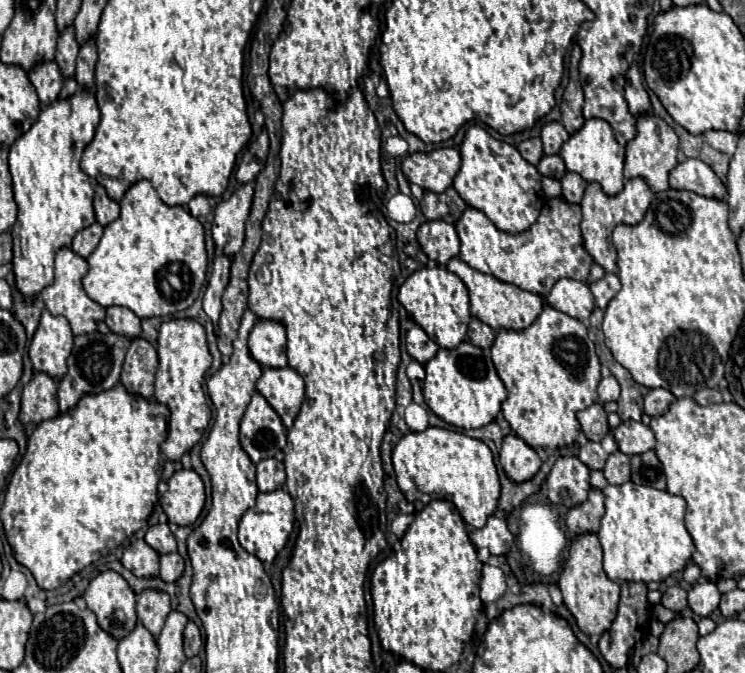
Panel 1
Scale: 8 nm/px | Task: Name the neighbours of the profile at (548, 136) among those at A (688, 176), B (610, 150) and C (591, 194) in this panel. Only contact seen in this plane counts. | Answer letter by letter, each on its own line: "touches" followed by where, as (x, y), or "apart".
A: apart
B: touches (563, 144)
C: apart

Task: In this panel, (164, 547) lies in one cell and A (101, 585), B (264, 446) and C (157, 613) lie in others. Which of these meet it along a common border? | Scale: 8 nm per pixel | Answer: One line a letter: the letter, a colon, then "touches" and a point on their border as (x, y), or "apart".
A: apart
B: apart
C: apart

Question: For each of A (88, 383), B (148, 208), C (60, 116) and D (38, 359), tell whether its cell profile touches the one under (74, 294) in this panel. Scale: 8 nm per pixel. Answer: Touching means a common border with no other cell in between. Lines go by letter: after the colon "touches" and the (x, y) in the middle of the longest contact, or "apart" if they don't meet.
A: touches (86, 333)
B: touches (86, 291)
C: touches (53, 269)
D: touches (64, 318)

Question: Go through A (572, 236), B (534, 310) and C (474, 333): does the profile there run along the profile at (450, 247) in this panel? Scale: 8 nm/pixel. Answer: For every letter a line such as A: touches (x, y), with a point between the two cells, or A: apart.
A: touches (458, 240)
B: touches (450, 260)
C: apart

